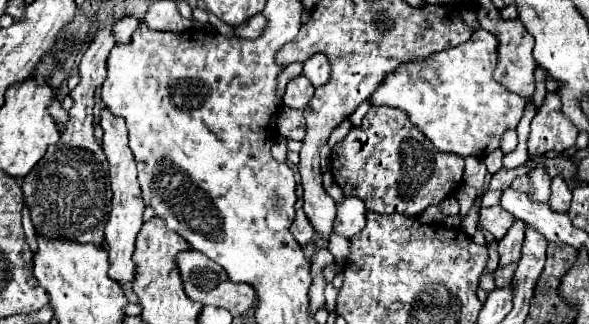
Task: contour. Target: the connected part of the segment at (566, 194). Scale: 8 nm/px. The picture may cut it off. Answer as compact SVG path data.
M555 176L553 184L551 184L549 206L553 208L553 212L567 212L569 204L571 204L571 190L567 188L567 184L561 176Z

